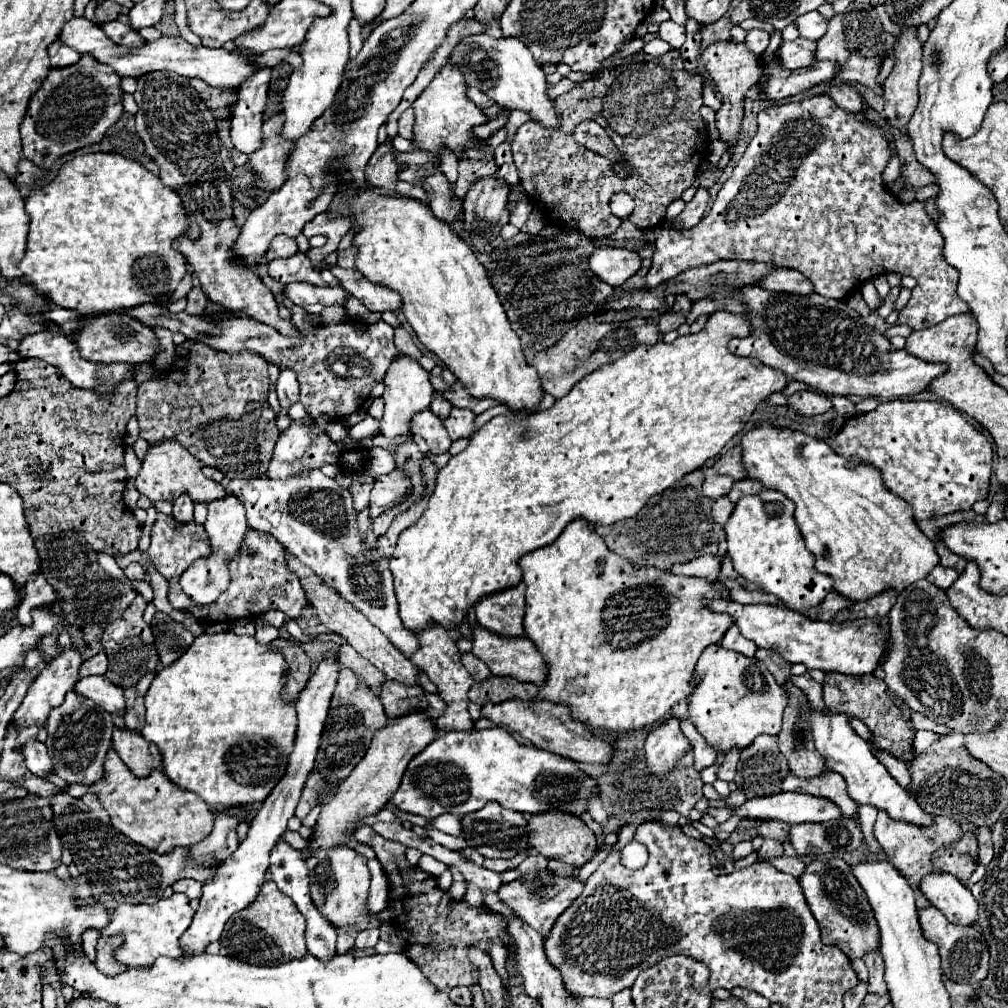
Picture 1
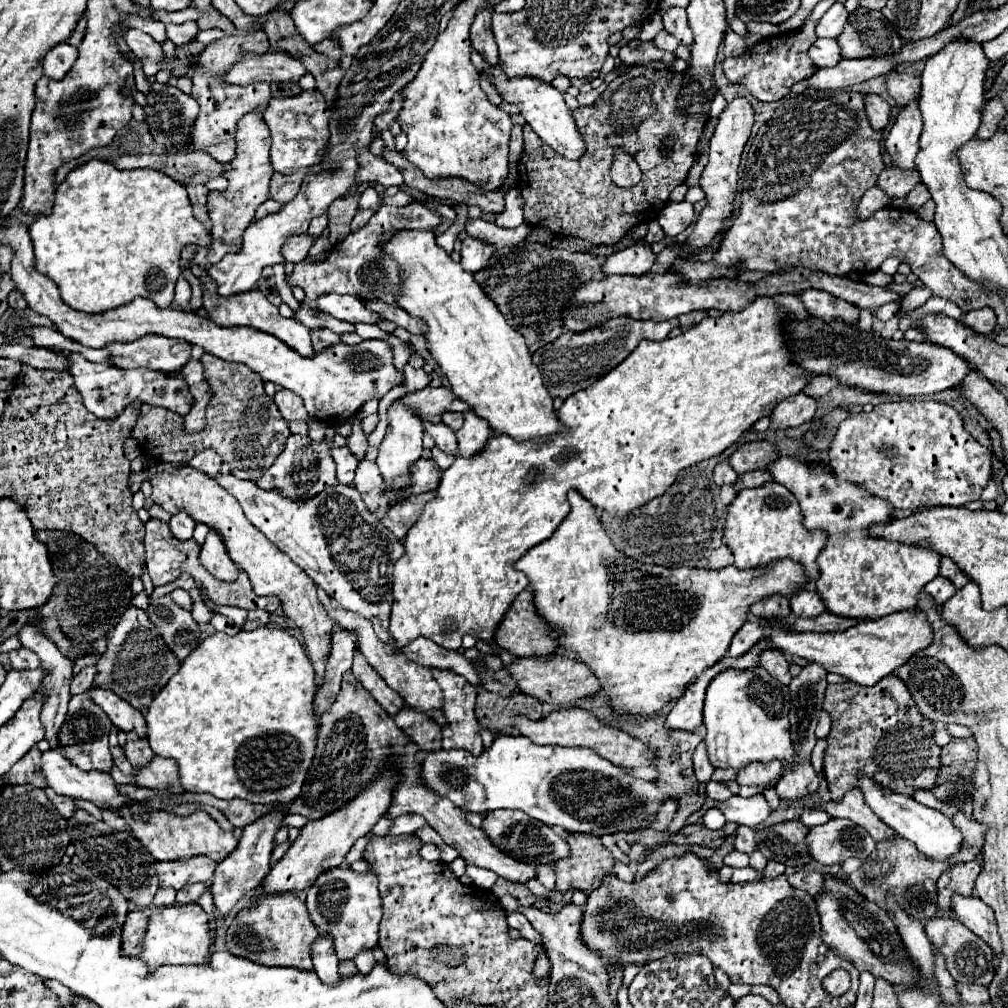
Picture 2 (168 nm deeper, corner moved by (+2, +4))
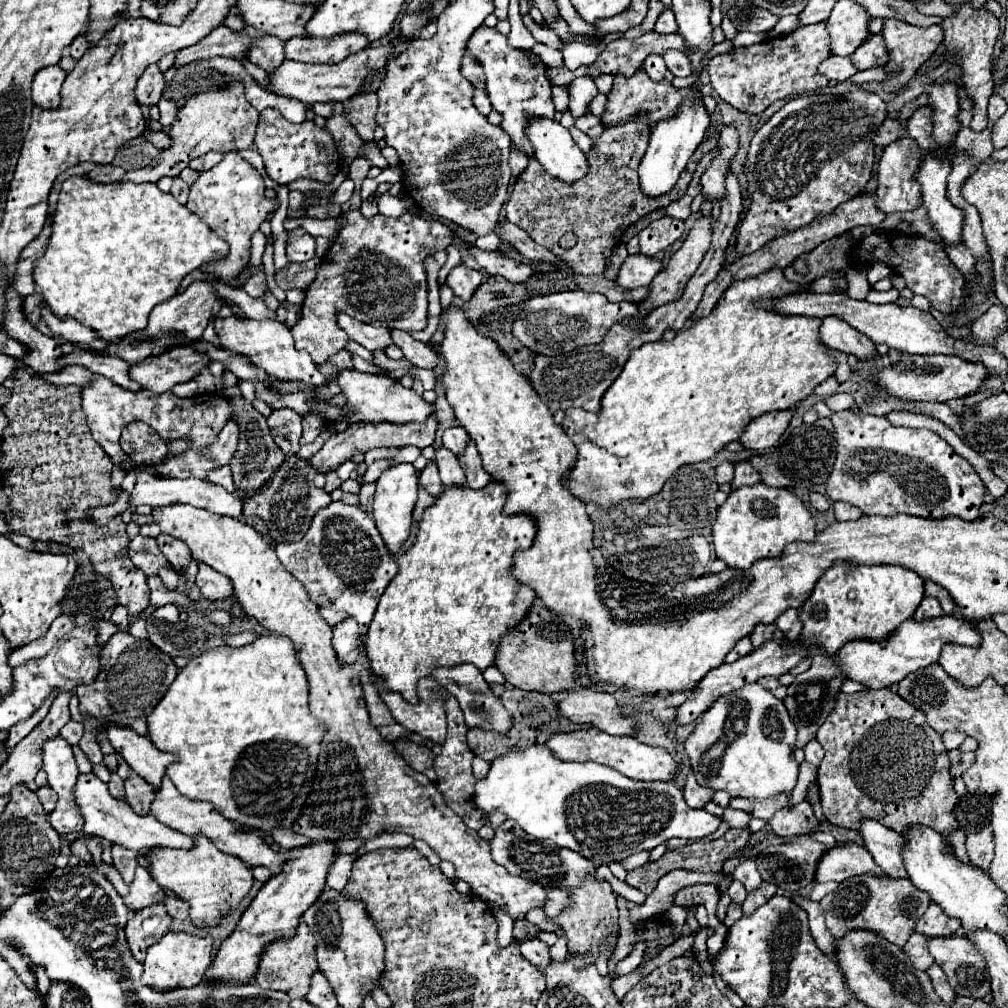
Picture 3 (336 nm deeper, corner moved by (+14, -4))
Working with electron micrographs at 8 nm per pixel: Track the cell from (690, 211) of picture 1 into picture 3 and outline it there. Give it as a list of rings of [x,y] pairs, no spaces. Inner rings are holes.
[[[661,217],[657,221],[651,221],[649,227],[645,227],[639,233],[639,247],[643,255],[655,255],[657,251],[667,249],[671,243],[675,243],[683,233],[683,221],[673,217]]]

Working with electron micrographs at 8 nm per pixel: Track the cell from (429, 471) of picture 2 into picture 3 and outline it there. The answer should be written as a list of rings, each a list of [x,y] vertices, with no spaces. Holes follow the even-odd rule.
[[[429,463],[421,473],[419,473],[419,483],[425,487],[427,493],[431,493],[433,497],[437,497],[443,491],[443,483],[437,475],[437,465]]]

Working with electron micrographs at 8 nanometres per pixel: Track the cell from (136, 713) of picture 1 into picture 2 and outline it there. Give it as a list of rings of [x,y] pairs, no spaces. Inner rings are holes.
[[[127,735],[127,745],[125,745],[125,755],[133,765],[133,771],[137,773],[137,767],[145,767],[145,763],[151,763],[155,757],[147,739],[139,739],[137,735]]]

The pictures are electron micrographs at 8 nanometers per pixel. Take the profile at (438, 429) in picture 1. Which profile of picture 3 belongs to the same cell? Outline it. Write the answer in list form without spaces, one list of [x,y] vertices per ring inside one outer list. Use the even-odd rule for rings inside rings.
[[[445,447],[437,449],[435,463],[439,467],[439,475],[445,485],[463,485],[465,483],[465,473],[461,471],[457,457],[451,451],[445,451]]]

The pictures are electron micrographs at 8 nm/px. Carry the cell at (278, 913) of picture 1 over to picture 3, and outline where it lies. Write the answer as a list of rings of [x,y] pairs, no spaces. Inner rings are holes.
[[[299,921],[297,925],[297,931],[293,937],[289,939],[275,939],[273,943],[269,943],[261,957],[259,957],[259,967],[257,967],[257,975],[255,975],[255,981],[261,985],[261,987],[267,987],[267,989],[275,989],[275,991],[285,991],[289,993],[291,999],[301,999],[307,995],[309,991],[309,979],[313,975],[313,971],[317,971],[317,959],[313,955],[313,947],[317,945],[317,939],[311,935],[309,927]]]

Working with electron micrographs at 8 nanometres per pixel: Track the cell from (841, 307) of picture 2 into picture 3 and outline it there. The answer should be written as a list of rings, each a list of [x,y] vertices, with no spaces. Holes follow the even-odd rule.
[[[833,315],[821,319],[819,335],[827,347],[839,349],[843,353],[853,353],[861,361],[871,357],[875,351],[875,345],[869,343],[869,339],[865,335],[861,335],[859,331],[853,331],[853,327],[849,327],[849,323],[845,323],[843,319],[833,317]]]

